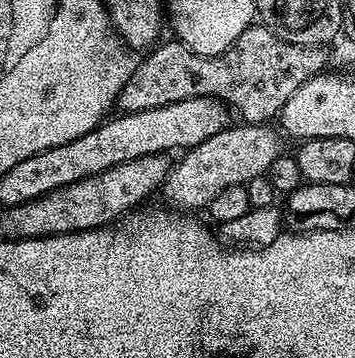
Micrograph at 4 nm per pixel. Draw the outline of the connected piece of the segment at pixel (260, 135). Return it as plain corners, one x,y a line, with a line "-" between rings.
236,123
227,129
218,131
218,135
210,135
210,139
206,139
206,143
198,143
192,149
187,150
181,156
184,158
177,165
175,162
168,170
168,178
166,178
162,186
162,194
164,193
165,199
170,204
177,205
180,208
177,210
180,211
192,211
188,209
203,210
212,202
214,195
219,195
220,192
226,191
226,187
245,186
250,179
265,176
270,163
274,163
274,159
282,156
282,149
280,149
281,134
275,128
272,130
272,127
268,123
262,125

